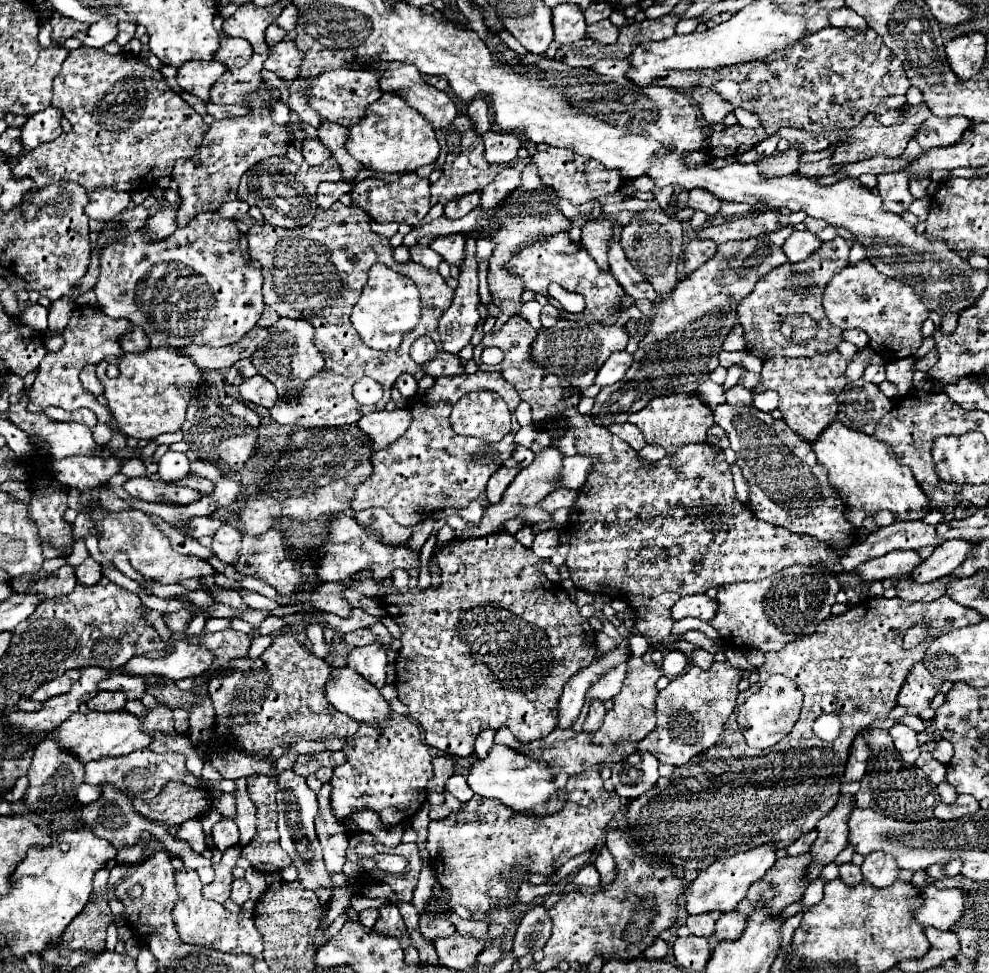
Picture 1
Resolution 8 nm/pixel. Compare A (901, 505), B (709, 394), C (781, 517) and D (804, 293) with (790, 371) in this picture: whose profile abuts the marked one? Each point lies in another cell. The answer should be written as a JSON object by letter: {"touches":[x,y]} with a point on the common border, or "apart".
{"A":{"touches":[822,431]},"B":"apart","C":{"touches":[795,432]},"D":{"touches":[786,356]}}

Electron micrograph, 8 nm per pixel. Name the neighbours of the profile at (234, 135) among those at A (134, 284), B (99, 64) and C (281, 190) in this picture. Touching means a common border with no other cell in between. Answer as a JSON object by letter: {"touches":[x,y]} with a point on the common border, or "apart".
{"A":{"touches":[195,216]},"B":{"touches":[192,155]},"C":{"touches":[254,165]}}

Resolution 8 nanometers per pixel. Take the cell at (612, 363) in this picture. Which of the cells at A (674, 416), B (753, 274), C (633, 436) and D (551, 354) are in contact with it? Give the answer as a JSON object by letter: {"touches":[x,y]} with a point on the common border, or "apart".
{"A":"apart","B":{"touches":[623,376]},"C":"apart","D":{"touches":[605,361]}}

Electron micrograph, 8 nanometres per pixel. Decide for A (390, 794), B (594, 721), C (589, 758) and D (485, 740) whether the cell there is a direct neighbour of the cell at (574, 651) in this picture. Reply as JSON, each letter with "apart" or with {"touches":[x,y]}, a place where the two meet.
{"A":{"touches":[420,728]},"B":"apart","C":{"touches":[524,741]},"D":{"touches":[477,736]}}

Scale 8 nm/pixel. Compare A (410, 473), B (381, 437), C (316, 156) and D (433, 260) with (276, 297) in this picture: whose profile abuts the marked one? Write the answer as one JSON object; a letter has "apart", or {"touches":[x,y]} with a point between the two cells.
{"A":{"touches":[449,376]},"B":{"touches":[369,412]},"C":"apart","D":{"touches":[423,265]}}

